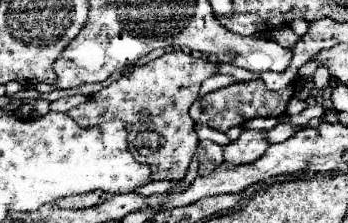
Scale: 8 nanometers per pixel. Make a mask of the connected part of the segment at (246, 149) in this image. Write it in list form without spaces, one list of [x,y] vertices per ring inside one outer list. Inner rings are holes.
[[[245,130],[241,136],[225,146],[225,162],[229,164],[251,164],[261,158],[267,150],[267,134],[263,130]]]

